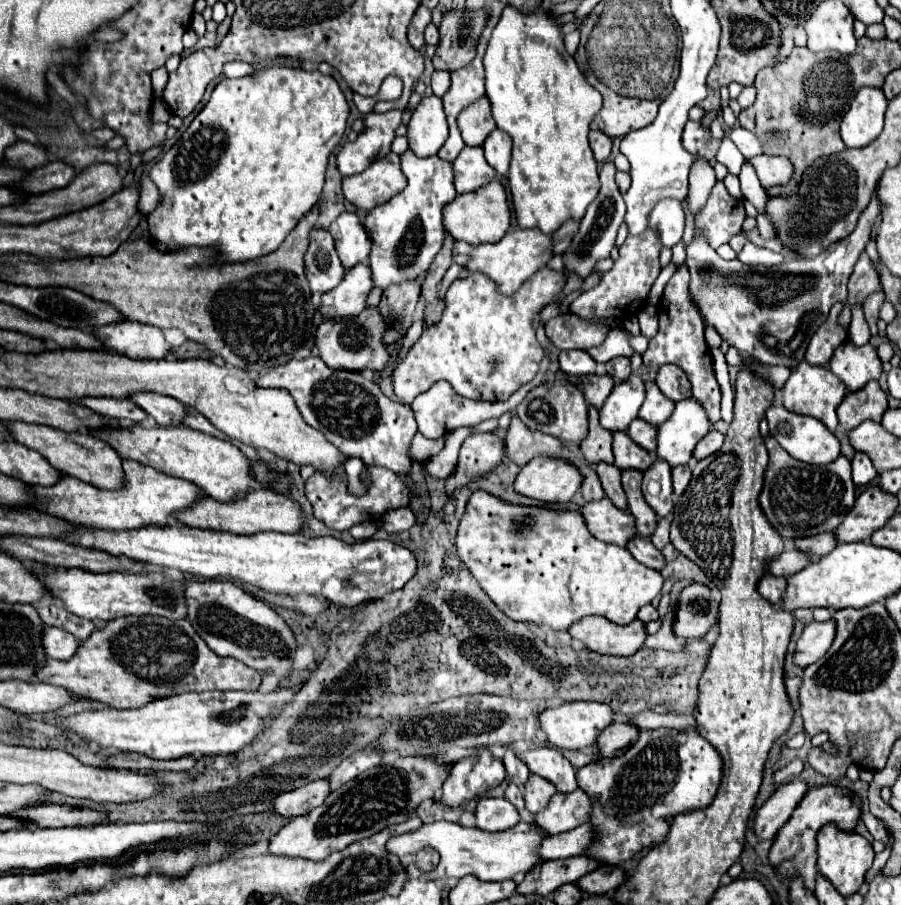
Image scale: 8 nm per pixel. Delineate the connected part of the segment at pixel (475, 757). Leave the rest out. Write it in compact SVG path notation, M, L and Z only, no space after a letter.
M478 748L472 756L458 760L444 786L442 804L460 806L464 800L484 796L506 778L506 770L500 758L492 756L488 748Z

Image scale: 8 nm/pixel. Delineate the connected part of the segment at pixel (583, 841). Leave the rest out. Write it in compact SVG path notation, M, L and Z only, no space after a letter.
M582 824L580 828L548 836L542 840L538 856L542 860L556 860L556 858L568 858L568 856L578 856L586 850L586 844L594 838L594 828L590 824Z

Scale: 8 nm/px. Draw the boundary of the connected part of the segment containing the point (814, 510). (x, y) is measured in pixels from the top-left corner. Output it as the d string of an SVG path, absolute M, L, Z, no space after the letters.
M770 434L766 436L770 462L764 472L764 488L758 498L768 522L778 530L782 538L814 536L838 528L838 524L842 524L846 512L850 512L856 500L850 460L840 456L828 466L808 466L804 462L794 460L786 450L782 450L778 442L768 440L772 440Z

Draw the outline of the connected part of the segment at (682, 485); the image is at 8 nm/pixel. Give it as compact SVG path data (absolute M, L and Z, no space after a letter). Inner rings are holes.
M676 466L672 470L672 482L674 482L674 494L680 496L690 482L690 468L688 466Z

